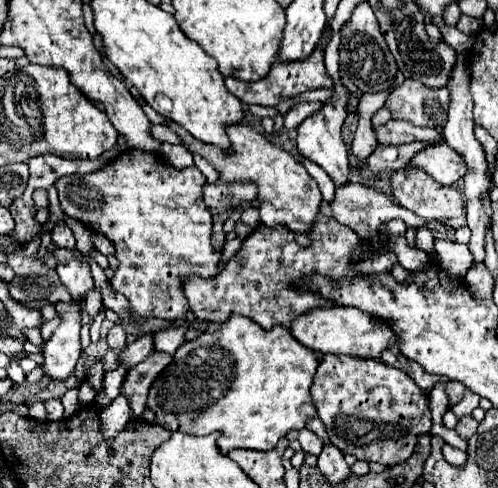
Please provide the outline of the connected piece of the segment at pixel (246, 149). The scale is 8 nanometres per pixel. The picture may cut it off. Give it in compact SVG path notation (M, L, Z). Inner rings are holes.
M167 120L167 126L181 138L181 144L189 152L203 156L219 172L219 180L227 184L253 182L257 186L257 202L259 202L259 214L261 214L263 224L289 226L293 232L309 230L309 224L315 220L319 212L321 192L317 188L317 182L303 168L303 164L295 160L289 152L277 148L273 142L269 142L263 134L259 134L249 124L229 124L225 128L229 142L231 142L227 150L215 144L205 144L201 140L195 140L185 128L181 128L173 120Z

